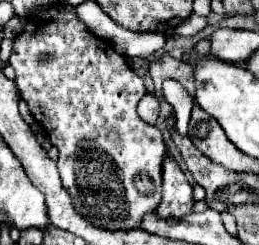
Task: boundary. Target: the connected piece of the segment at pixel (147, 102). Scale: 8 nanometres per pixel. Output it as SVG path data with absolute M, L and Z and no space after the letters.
M146 93L146 95L140 99L140 103L138 103L138 115L140 115L140 119L144 119L144 121L150 123L150 125L154 125L156 119L158 119L158 113L160 113L160 103L158 103L158 99L156 99L154 95Z

